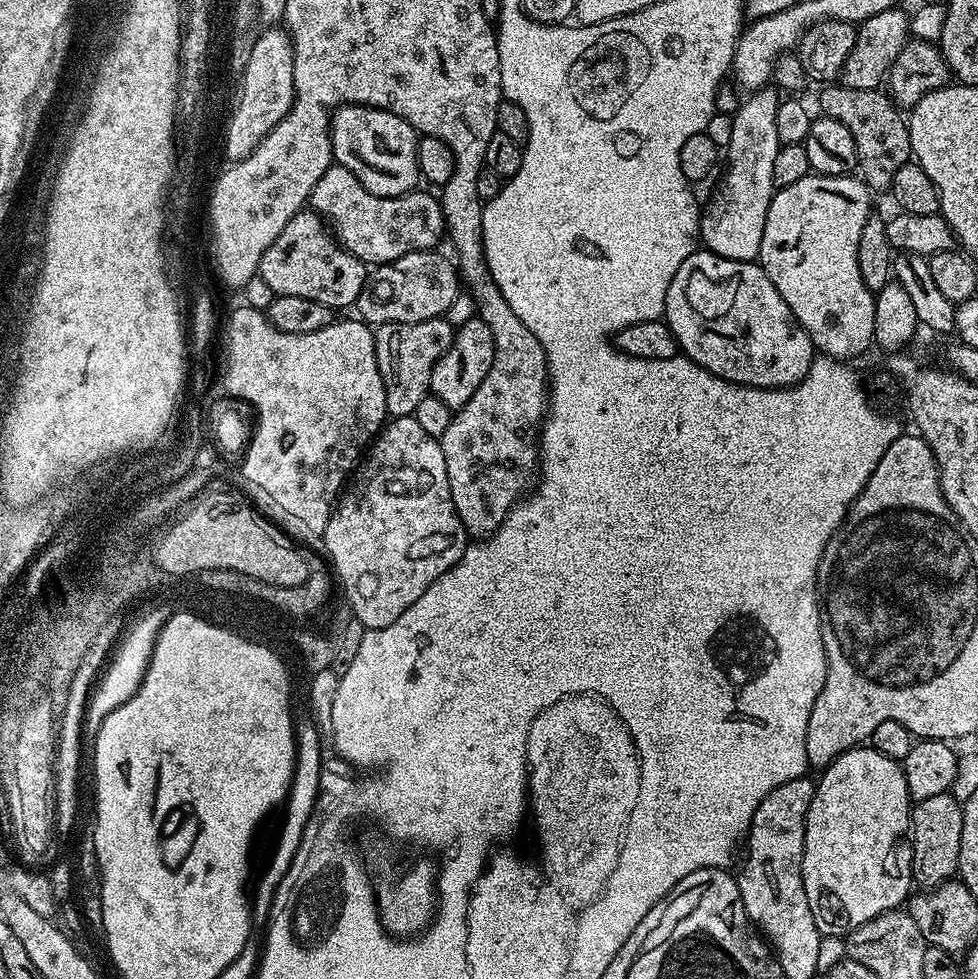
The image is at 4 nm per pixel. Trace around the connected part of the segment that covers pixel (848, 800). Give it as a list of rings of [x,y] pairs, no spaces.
[[[857,746],[835,756],[828,767],[819,773],[820,780],[815,781],[814,798],[810,802],[810,810],[806,814],[806,838],[804,839],[804,857],[802,858],[802,882],[806,890],[806,898],[810,902],[810,914],[814,914],[814,926],[818,926],[821,937],[847,937],[849,932],[858,926],[878,918],[884,912],[899,909],[907,901],[914,888],[912,874],[912,841],[910,839],[910,799],[907,794],[906,778],[897,761],[886,758],[876,748]]]

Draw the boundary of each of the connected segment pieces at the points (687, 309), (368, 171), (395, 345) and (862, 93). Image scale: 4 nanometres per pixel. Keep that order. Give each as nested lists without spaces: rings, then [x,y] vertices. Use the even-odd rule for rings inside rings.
[[[707,250],[692,252],[690,258],[686,258],[686,262],[682,262],[682,266],[678,266],[678,274],[674,274],[674,278],[670,282],[670,290],[666,294],[663,319],[670,326],[679,351],[683,355],[685,352],[688,355],[685,357],[691,363],[706,369],[707,372],[713,372],[718,378],[728,380],[732,384],[745,384],[751,388],[790,388],[803,379],[804,375],[810,370],[814,359],[812,339],[808,337],[804,327],[794,318],[794,314],[790,314],[790,306],[786,306],[786,302],[782,302],[782,294],[778,294],[778,290],[774,290],[774,282],[770,282],[770,278],[764,273],[764,269],[760,267],[759,263],[751,260],[722,258],[718,254]]]
[[[344,104],[332,114],[332,159],[341,164],[370,194],[375,196],[401,196],[413,191],[422,177],[418,170],[418,133],[398,114],[390,114],[381,108],[368,108],[364,104]]]
[[[447,319],[420,322],[398,322],[379,325],[376,333],[376,361],[386,390],[389,417],[411,416],[418,410],[418,402],[430,392],[430,374],[442,354],[450,346],[454,328]]]
[[[839,82],[829,83],[820,92],[820,109],[823,115],[838,118],[850,134],[854,134],[854,143],[858,145],[858,172],[873,193],[887,193],[894,182],[894,174],[909,163],[912,156],[910,134],[905,117],[900,117],[901,109],[883,91],[871,88],[858,90],[847,88]]]

